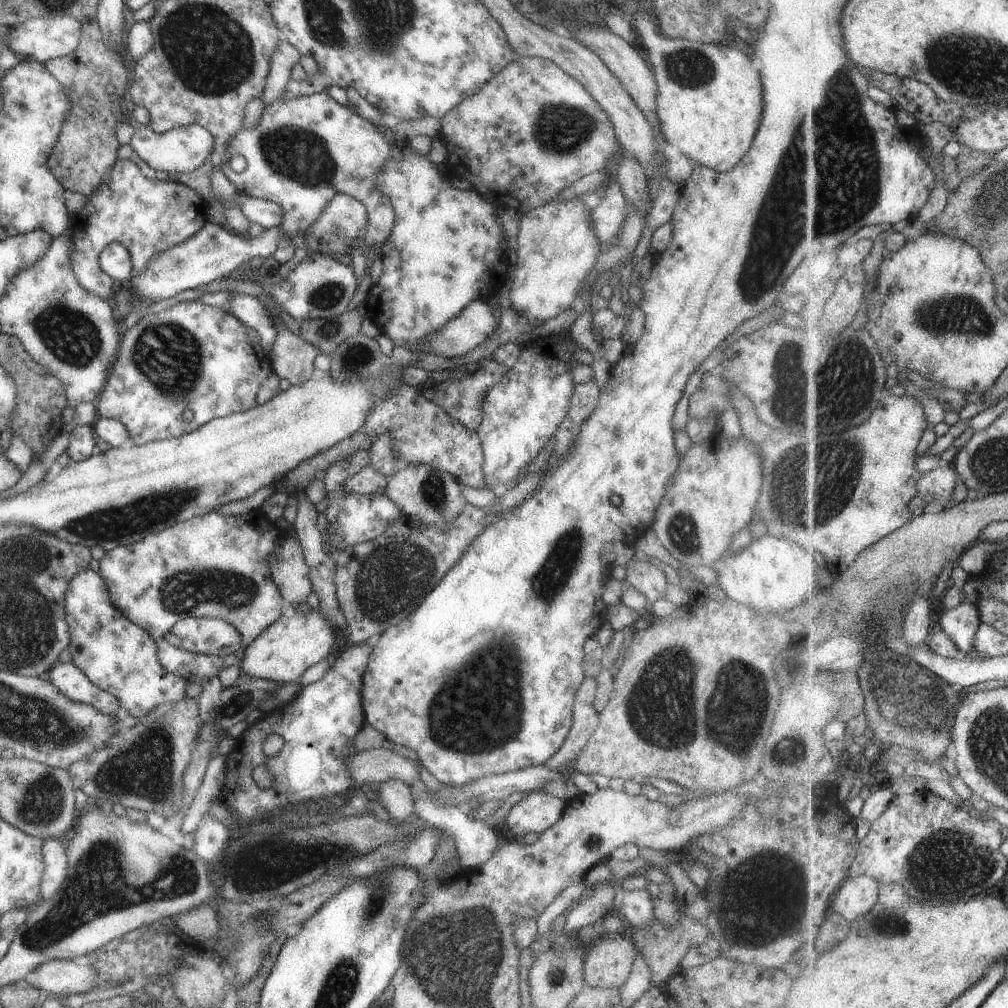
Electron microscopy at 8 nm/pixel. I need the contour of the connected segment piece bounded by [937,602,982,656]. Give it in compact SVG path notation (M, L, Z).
M962 602L957 608L943 612L937 628L954 639L963 655L975 653L974 644L982 620L975 605Z

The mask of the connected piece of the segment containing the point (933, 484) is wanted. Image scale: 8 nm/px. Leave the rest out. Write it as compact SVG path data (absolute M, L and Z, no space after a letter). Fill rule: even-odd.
M940 462L935 470L925 472L918 482L918 496L926 503L947 506L953 500L959 476L952 463Z

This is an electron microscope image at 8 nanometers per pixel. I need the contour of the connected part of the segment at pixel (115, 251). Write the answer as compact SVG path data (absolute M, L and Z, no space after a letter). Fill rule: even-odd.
M118 242L105 245L98 254L98 267L117 284L123 285L132 269L127 249Z

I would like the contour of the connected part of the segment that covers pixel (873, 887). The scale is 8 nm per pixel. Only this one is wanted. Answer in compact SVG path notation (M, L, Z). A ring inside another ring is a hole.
M872 876L851 877L833 896L831 909L853 920L871 912L880 902L880 882Z

